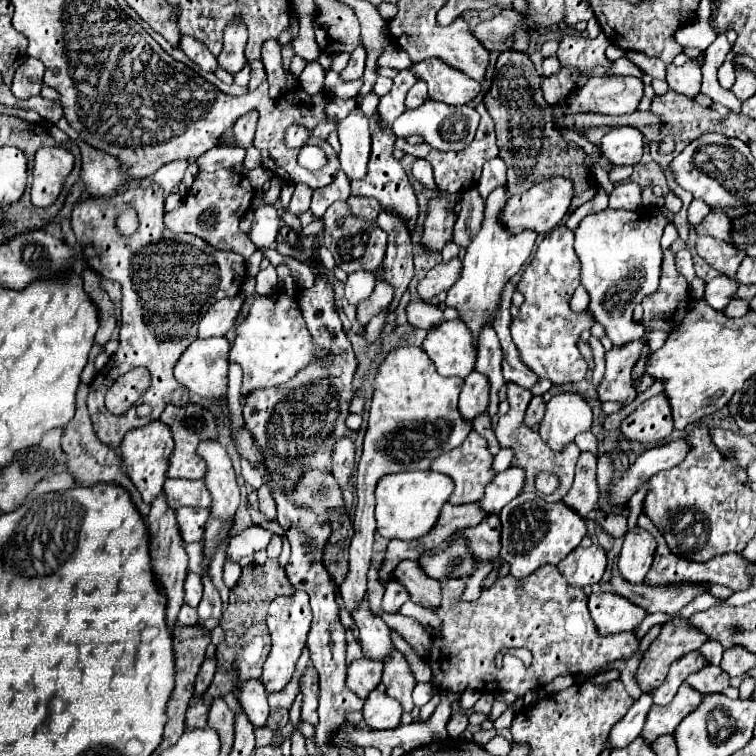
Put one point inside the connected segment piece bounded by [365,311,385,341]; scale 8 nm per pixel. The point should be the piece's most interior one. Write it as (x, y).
(374, 326)

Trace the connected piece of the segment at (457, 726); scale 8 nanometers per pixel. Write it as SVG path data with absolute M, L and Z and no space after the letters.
M457 713L457 715L453 715L451 721L447 723L447 731L449 731L451 737L459 737L459 735L467 729L467 725L469 725L467 713Z

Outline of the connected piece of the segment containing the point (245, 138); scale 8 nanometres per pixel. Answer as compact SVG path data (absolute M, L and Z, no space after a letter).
M249 111L237 119L237 123L233 125L233 141L237 147L241 147L241 149L251 147L251 141L255 135L255 125L257 125L257 113L255 111Z

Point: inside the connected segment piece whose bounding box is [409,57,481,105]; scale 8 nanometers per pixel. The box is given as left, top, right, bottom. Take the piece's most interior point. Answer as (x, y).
(446, 84)

